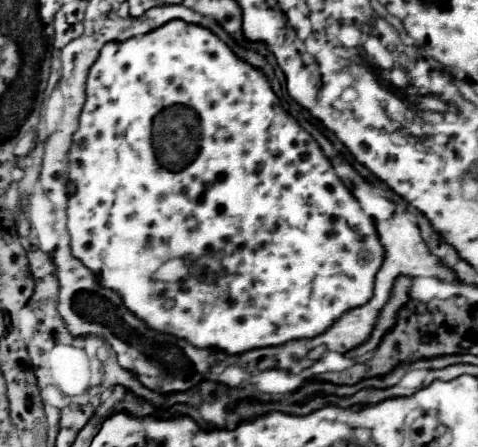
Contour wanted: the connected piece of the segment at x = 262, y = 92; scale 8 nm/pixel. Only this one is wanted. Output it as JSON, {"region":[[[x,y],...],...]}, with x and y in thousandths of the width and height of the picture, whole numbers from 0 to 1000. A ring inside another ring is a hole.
{"region":[[[358,45],[354,54],[341,54],[337,63],[324,63],[320,72],[308,72],[303,81],[278,81],[278,89],[262,89],[253,98],[220,98],[220,107],[211,112],[203,139],[190,148],[186,157],[186,174],[182,174],[182,224],[174,233],[174,251],[169,251],[169,268],[165,268],[165,286],[161,295],[153,300],[153,322],[149,322],[149,336],[144,336],[144,358],[149,358],[149,376],[144,376],[144,407],[153,412],[157,430],[149,434],[144,443],[144,465],[140,465],[140,483],[144,483],[144,501],[140,501],[140,515],[144,515],[144,528],[149,528],[149,564],[161,582],[169,582],[203,622],[203,631],[228,649],[241,649],[253,667],[257,667],[257,680],[262,689],[270,689],[270,698],[278,698],[291,716],[299,716],[303,725],[312,725],[312,734],[328,738],[328,743],[345,743],[345,747],[358,747],[358,752],[370,752],[370,756],[383,756],[383,761],[395,761],[395,770],[412,774],[412,779],[462,779],[467,787],[479,787],[479,792],[504,792],[504,787],[521,787],[529,779],[559,779],[559,774],[588,774],[588,770],[600,770],[609,761],[646,761],[655,752],[667,752],[672,743],[680,743],[680,734],[688,734],[688,725],[697,725],[697,716],[705,716],[705,707],[713,707],[713,698],[730,698],[730,689],[747,689],[755,680],[768,680],[772,676],[772,662],[780,662],[780,617],[789,617],[789,600],[797,600],[797,582],[805,582],[805,555],[797,555],[797,541],[789,537],[789,510],[780,510],[780,492],[772,492],[772,479],[755,474],[755,461],[747,456],[747,447],[738,447],[738,434],[722,421],[722,412],[713,412],[713,398],[701,389],[697,371],[688,367],[688,353],[676,345],[676,336],[667,331],[667,322],[655,313],[655,304],[646,295],[638,295],[626,273],[617,264],[609,264],[592,237],[584,233],[584,219],[575,215],[559,170],[550,157],[517,143],[513,134],[496,130],[487,121],[487,112],[458,85],[450,81],[437,63],[429,58],[416,58],[416,54],[391,54],[383,45]],[[366,233],[379,233],[387,242],[402,242],[404,255],[412,260],[412,273],[416,277],[404,277],[404,260],[400,260],[400,295],[395,295],[395,331],[387,327],[383,336],[362,336],[358,331],[345,331],[349,318],[324,318],[320,313],[320,264]],[[416,568],[462,568],[462,591],[467,600],[475,604],[475,617],[458,622],[450,635],[433,635],[433,631],[416,631],[412,622],[395,622],[391,626],[391,644],[379,644],[379,631],[316,631],[316,613],[349,582],[358,577],[370,577],[370,573],[416,573]]]}

